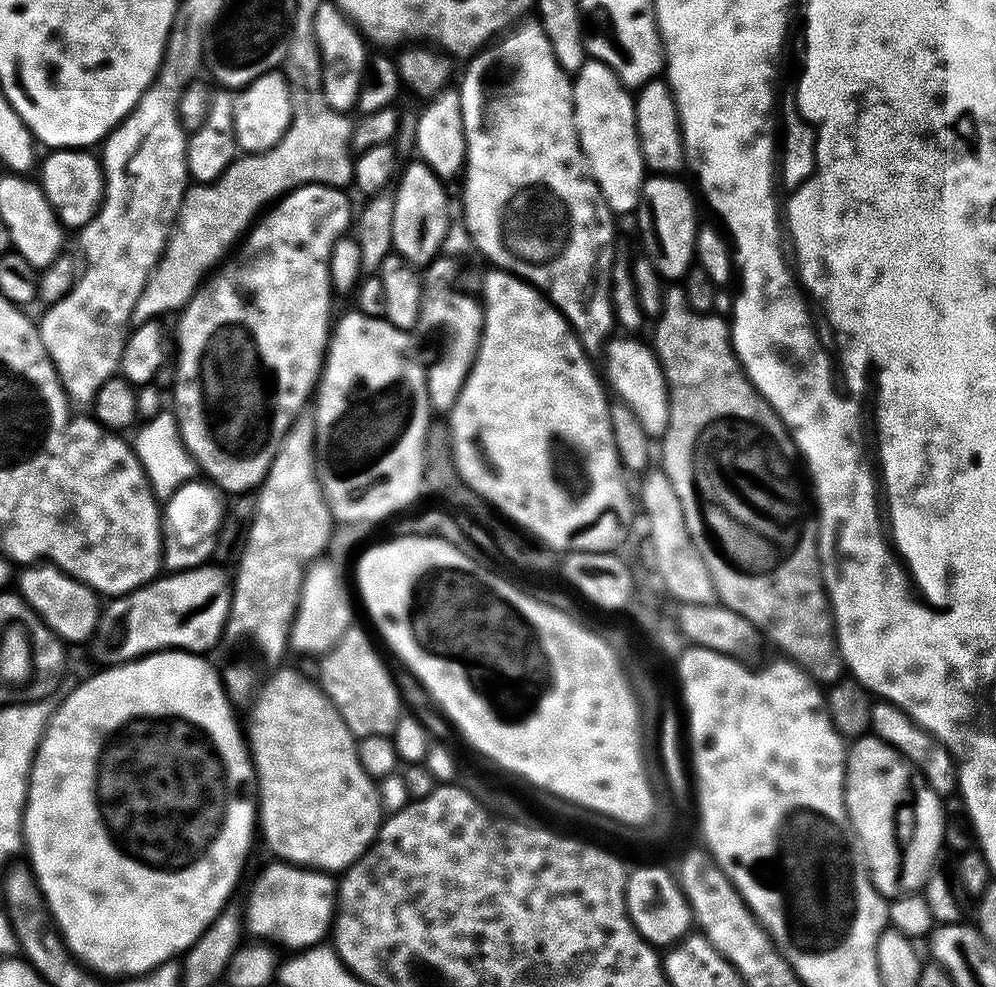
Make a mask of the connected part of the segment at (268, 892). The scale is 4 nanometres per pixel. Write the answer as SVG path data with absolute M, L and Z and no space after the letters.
M271 862L260 872L248 896L244 924L249 937L294 950L319 945L329 935L338 903L338 884L327 872L302 868L287 862Z

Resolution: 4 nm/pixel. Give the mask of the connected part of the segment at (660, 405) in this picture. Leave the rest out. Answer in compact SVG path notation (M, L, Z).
M624 338L628 340L612 340L607 341L608 349L604 352L604 372L606 384L613 393L617 392L619 403L628 405L628 409L636 415L640 425L648 431L649 437L663 437L666 426L668 425L668 386L664 382L664 370L660 366L660 361L656 359L656 353L651 347L648 348L638 341L632 340L636 338Z

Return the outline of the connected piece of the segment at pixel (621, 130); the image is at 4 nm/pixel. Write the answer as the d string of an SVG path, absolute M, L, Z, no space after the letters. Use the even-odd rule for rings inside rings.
M588 58L574 76L572 113L574 114L576 137L584 155L584 162L588 166L588 173L591 174L592 181L598 186L603 203L613 214L635 213L640 203L640 192L644 188L646 169L636 133L636 105L633 93L621 84L614 70L610 70L610 66L606 66L601 60Z

